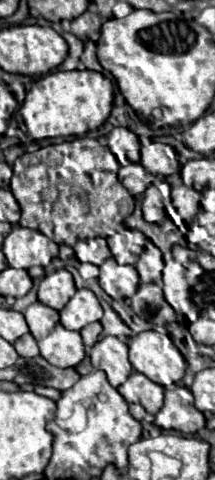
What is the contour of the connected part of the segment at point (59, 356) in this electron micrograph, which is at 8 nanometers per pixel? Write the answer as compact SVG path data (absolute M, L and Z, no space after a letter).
M60 323L54 327L54 331L48 337L38 341L38 347L40 347L40 355L56 367L76 367L84 359L84 343L82 343L80 333L78 331L68 331Z

